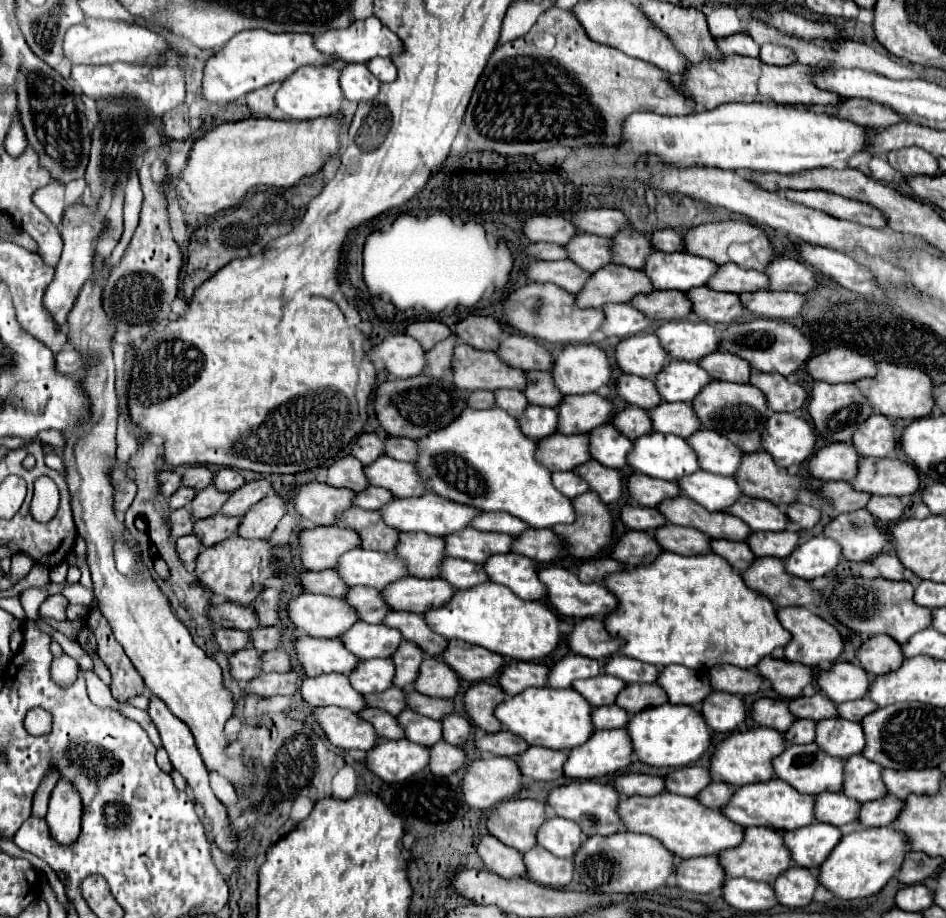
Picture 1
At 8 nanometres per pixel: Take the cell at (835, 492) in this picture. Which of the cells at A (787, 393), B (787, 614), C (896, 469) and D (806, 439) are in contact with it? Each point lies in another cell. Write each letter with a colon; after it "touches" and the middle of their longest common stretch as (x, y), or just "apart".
A: apart
B: apart
C: touches (860, 490)
D: apart

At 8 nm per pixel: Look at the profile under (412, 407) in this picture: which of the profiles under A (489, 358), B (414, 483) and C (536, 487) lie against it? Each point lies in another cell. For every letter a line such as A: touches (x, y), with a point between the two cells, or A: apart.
A: touches (459, 387)
B: apart
C: touches (444, 426)

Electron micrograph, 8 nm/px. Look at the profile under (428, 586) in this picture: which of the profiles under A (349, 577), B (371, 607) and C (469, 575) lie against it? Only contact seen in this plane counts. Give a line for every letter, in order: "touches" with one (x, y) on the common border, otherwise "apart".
A: touches (394, 582)
B: touches (387, 601)
C: touches (449, 583)

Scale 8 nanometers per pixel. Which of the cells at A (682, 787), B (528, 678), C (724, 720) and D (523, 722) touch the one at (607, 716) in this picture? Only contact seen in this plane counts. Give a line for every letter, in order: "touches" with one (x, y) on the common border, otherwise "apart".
A: apart
B: apart
C: apart
D: touches (592, 720)

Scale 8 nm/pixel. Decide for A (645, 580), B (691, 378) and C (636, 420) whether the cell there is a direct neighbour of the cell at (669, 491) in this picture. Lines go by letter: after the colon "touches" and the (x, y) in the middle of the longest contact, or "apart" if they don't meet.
A: apart
B: apart
C: apart

